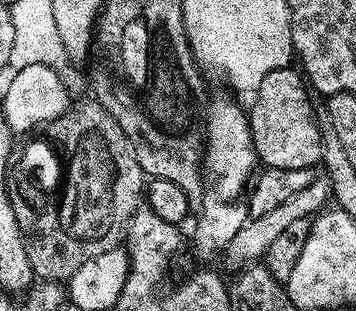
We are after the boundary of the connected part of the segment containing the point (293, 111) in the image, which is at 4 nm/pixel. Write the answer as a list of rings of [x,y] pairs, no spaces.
[[[288,65],[281,69],[273,69],[273,73],[268,73],[265,81],[261,81],[261,85],[257,85],[255,100],[249,104],[251,140],[255,146],[258,162],[263,167],[276,167],[277,169],[314,168],[323,158],[321,119],[319,123],[318,117],[315,116],[315,107],[311,104],[312,92],[309,90],[307,79],[298,70],[295,72],[293,68],[294,66]]]

